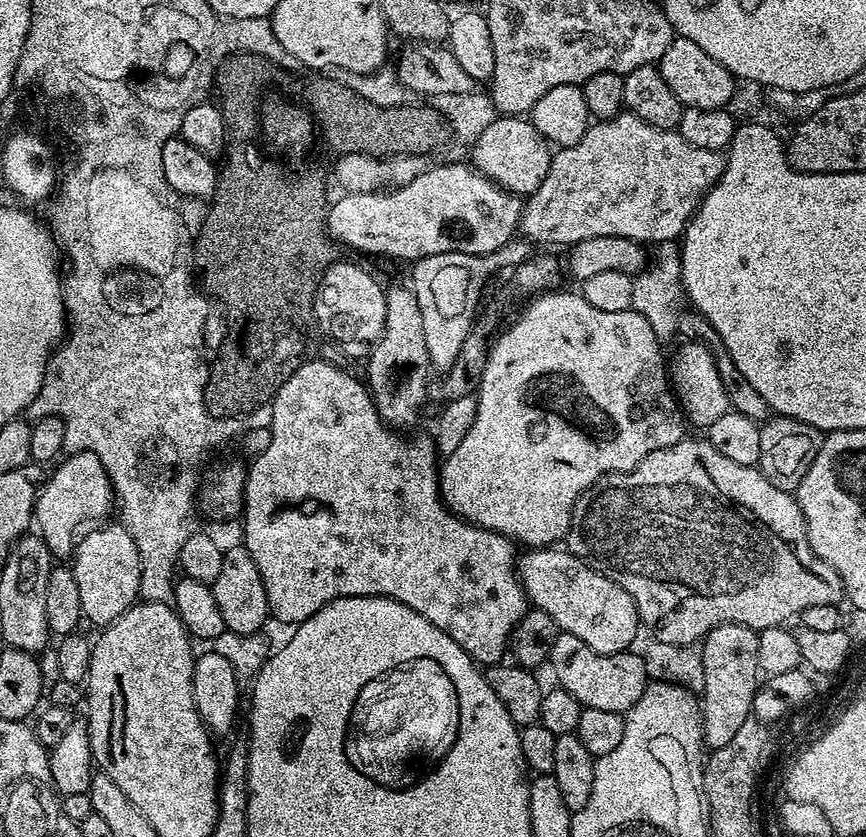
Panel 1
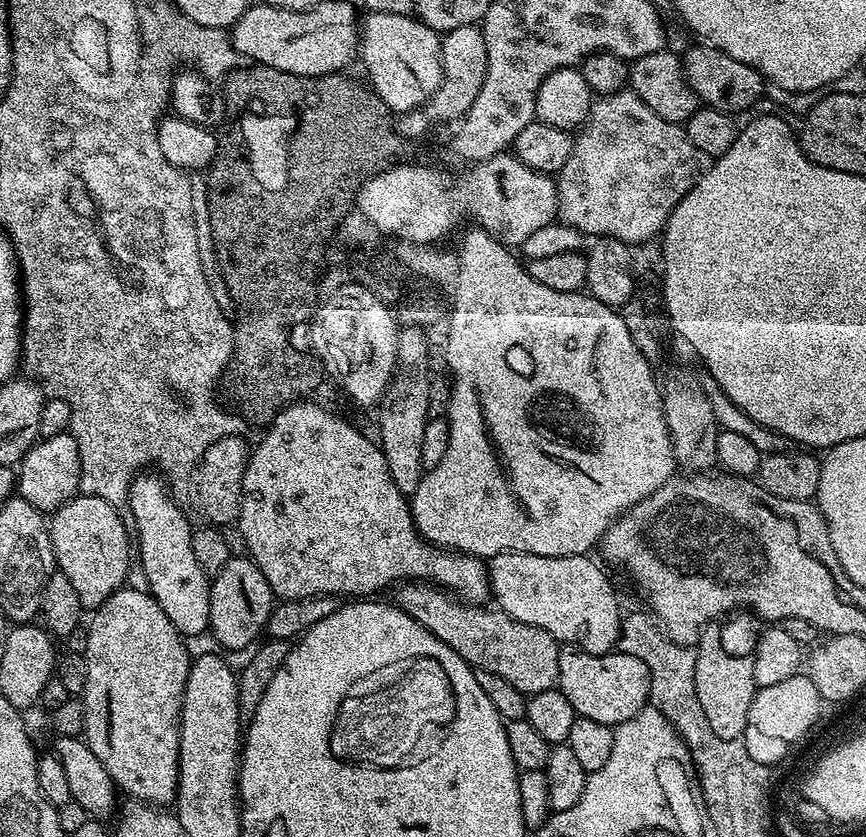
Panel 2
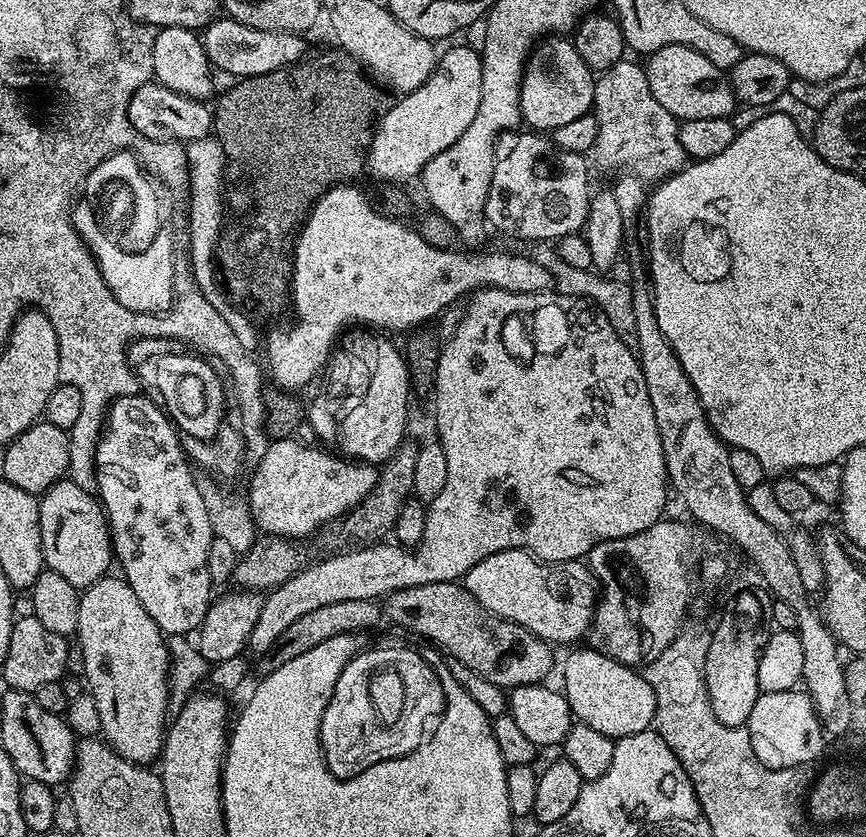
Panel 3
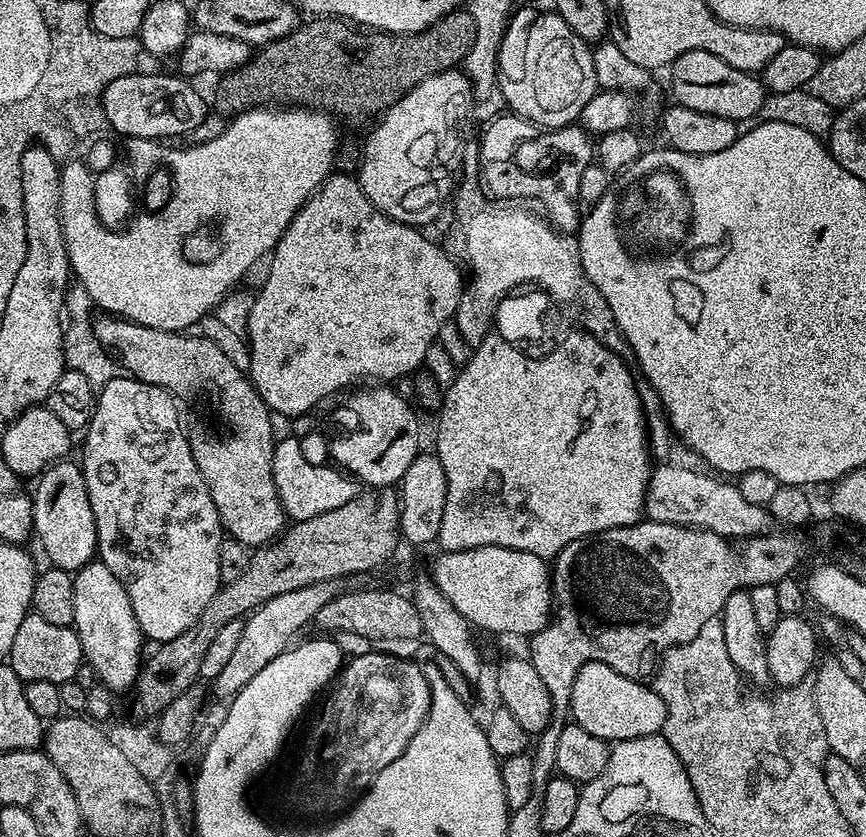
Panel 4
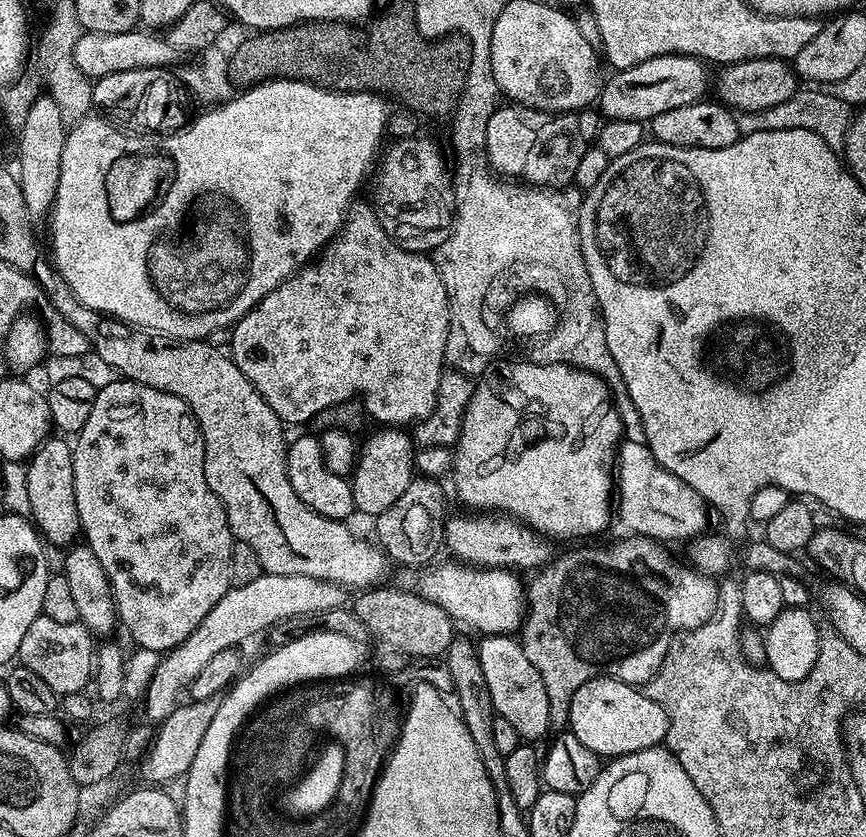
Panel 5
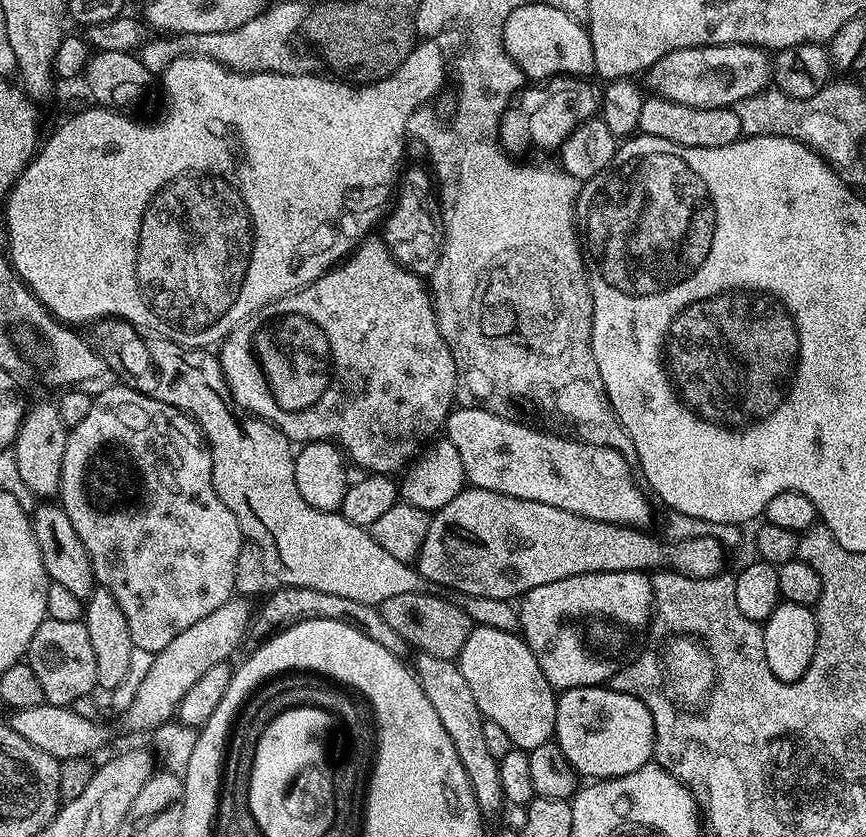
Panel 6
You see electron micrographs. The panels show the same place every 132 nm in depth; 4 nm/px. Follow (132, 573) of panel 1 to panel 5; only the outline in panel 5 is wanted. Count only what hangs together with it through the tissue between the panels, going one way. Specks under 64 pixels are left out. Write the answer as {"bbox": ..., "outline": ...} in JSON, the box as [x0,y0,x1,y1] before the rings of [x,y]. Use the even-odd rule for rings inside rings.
{"bbox":[26,438,82,545],"outline":[[[49,438],[37,448],[36,453],[27,461],[27,466],[26,485],[30,494],[30,519],[33,525],[49,545],[71,545],[82,532],[78,518],[78,502],[74,502],[72,444],[69,441]]]}

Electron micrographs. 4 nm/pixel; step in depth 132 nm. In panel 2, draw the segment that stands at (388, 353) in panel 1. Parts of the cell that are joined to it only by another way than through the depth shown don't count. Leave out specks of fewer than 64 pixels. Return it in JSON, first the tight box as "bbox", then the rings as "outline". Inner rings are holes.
{"bbox":[378,327,434,497],"outline":[[[401,327],[398,331],[398,354],[396,368],[392,372],[392,381],[384,391],[378,411],[380,411],[380,436],[378,443],[394,478],[394,486],[403,496],[411,497],[422,482],[425,466],[422,462],[422,434],[426,430],[429,418],[427,403],[434,371],[428,361],[428,336],[423,327]]]}

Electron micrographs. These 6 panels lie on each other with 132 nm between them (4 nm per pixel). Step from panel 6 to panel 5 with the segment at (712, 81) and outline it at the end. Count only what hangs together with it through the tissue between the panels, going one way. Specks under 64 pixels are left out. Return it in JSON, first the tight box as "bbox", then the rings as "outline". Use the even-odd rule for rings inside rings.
{"bbox":[598,56,710,122],"outline":[[[659,56],[638,66],[613,71],[612,77],[603,81],[598,97],[598,108],[608,120],[636,120],[651,122],[666,110],[678,110],[678,106],[699,104],[710,92],[709,65],[696,56]]]}

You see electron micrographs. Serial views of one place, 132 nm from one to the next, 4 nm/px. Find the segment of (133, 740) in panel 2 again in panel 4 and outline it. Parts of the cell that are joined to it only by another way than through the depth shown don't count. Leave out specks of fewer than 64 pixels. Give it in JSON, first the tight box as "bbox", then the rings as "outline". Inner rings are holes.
{"bbox":[72,558,146,694],"outline":[[[93,558],[89,564],[82,566],[73,575],[74,582],[74,618],[72,627],[78,634],[78,642],[84,651],[84,658],[96,672],[96,678],[105,688],[112,689],[113,693],[120,694],[123,688],[131,689],[138,680],[142,667],[140,651],[146,645],[146,637],[140,631],[138,622],[134,618],[134,606],[130,606],[130,594],[126,594],[126,586],[110,574],[110,569],[99,558]]]}

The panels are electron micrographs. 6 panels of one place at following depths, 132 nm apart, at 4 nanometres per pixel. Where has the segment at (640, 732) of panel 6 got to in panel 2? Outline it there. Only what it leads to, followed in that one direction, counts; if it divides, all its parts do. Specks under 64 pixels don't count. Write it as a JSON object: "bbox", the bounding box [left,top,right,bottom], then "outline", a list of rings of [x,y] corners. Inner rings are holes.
{"bbox":[557,646,651,726],"outline":[[[575,646],[561,647],[557,678],[560,692],[570,698],[570,706],[574,706],[577,716],[594,718],[594,722],[613,726],[634,718],[634,714],[638,714],[638,710],[642,710],[649,703],[651,694],[651,674],[646,664],[640,658],[617,650],[606,654],[590,654]]]}

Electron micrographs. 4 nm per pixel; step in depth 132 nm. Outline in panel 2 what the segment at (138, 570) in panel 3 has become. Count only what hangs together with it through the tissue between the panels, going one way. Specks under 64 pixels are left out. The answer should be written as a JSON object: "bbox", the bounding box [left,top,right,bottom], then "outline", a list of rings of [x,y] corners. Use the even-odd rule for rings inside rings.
{"bbox":[127,474,210,636],"outline":[[[138,474],[128,491],[127,511],[132,512],[134,532],[140,535],[138,559],[146,570],[148,591],[162,606],[166,618],[174,622],[181,636],[198,636],[209,631],[210,594],[209,577],[194,558],[193,521],[189,513],[174,499],[169,485],[159,475]]]}

